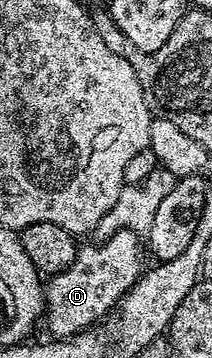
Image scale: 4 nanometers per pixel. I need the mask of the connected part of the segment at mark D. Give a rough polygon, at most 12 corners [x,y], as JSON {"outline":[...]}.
{"outline":[[130,230],[79,245],[44,286],[55,339],[93,327],[144,273]]}

